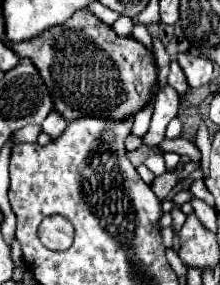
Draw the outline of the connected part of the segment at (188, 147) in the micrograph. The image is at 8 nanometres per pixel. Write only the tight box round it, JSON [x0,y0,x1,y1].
[159,138,201,163]

